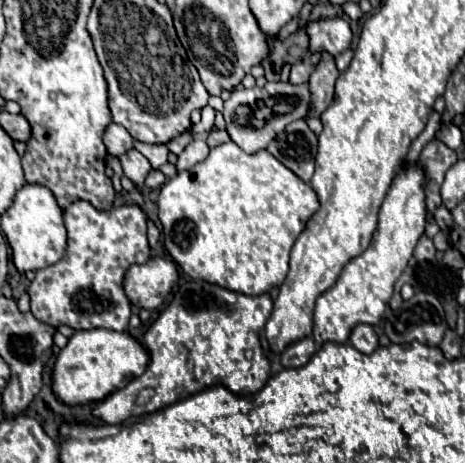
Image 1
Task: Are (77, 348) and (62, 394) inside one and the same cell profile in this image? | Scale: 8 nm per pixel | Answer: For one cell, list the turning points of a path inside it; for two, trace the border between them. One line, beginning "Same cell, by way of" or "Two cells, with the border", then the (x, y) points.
Same cell, by way of (75, 361), (59, 364)

